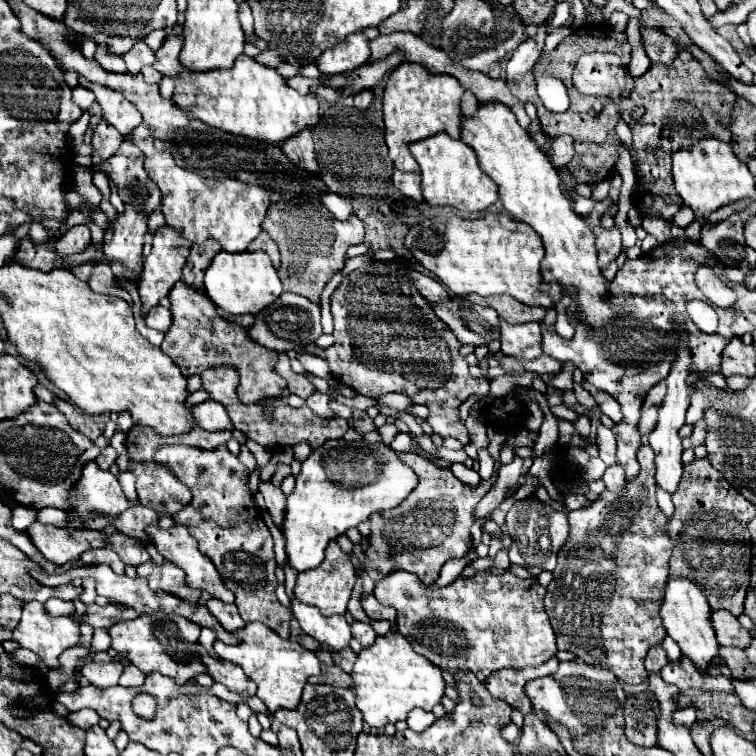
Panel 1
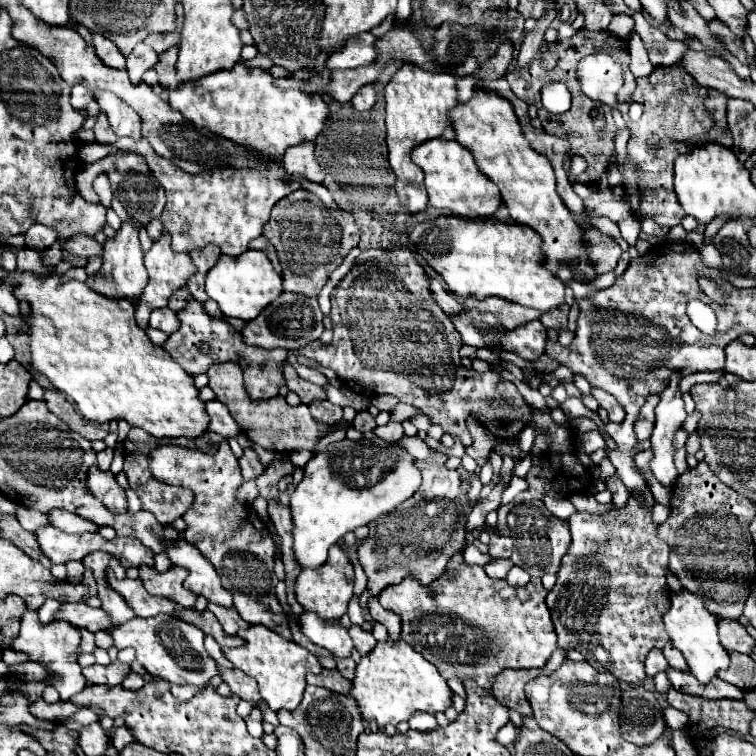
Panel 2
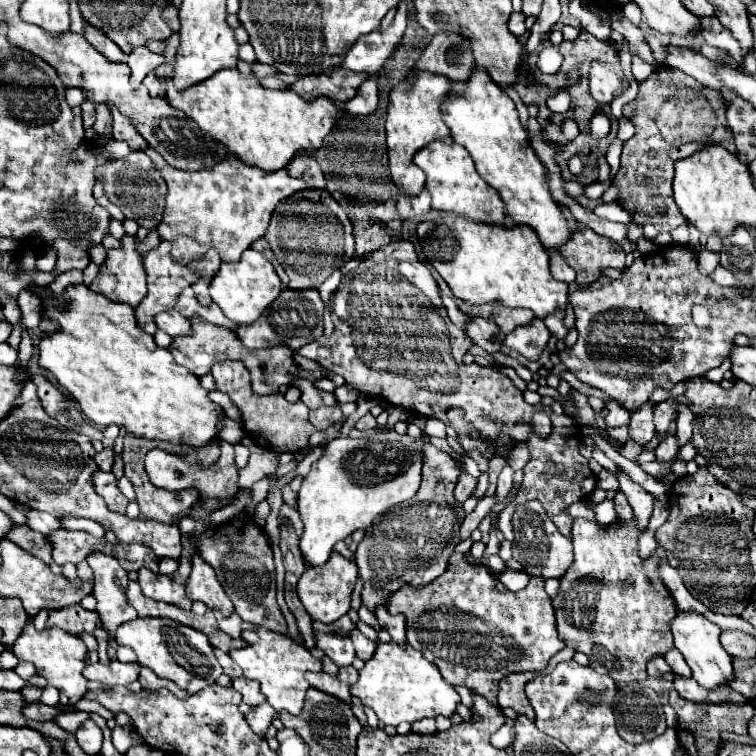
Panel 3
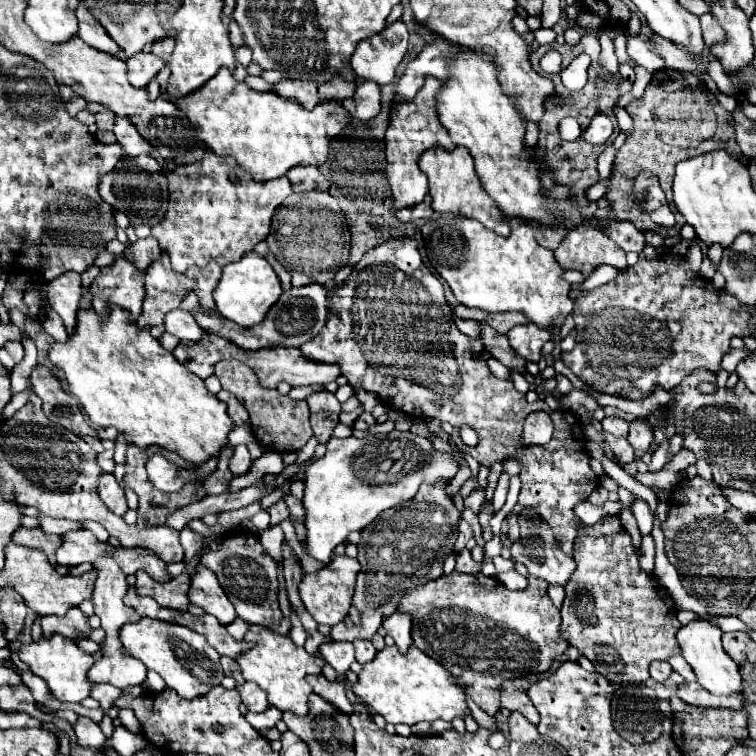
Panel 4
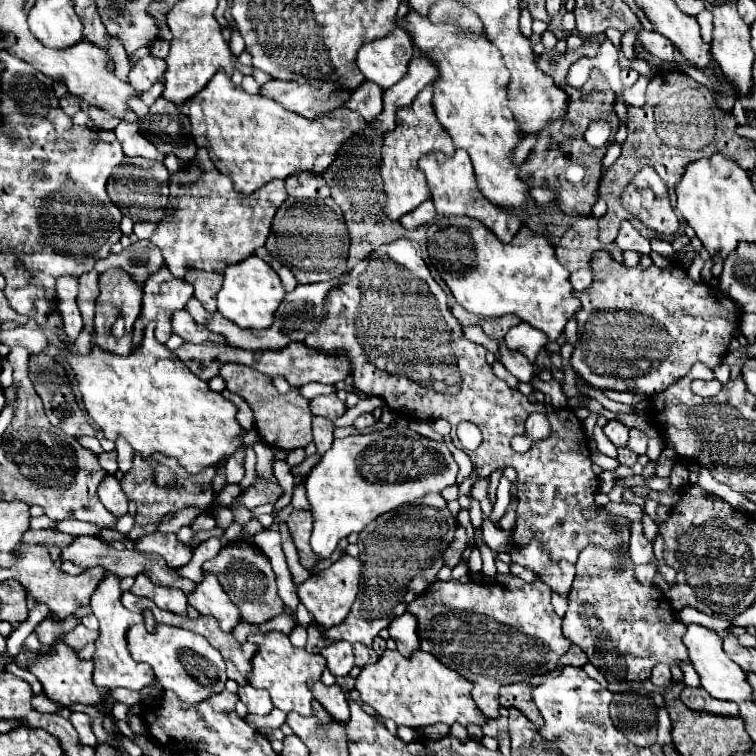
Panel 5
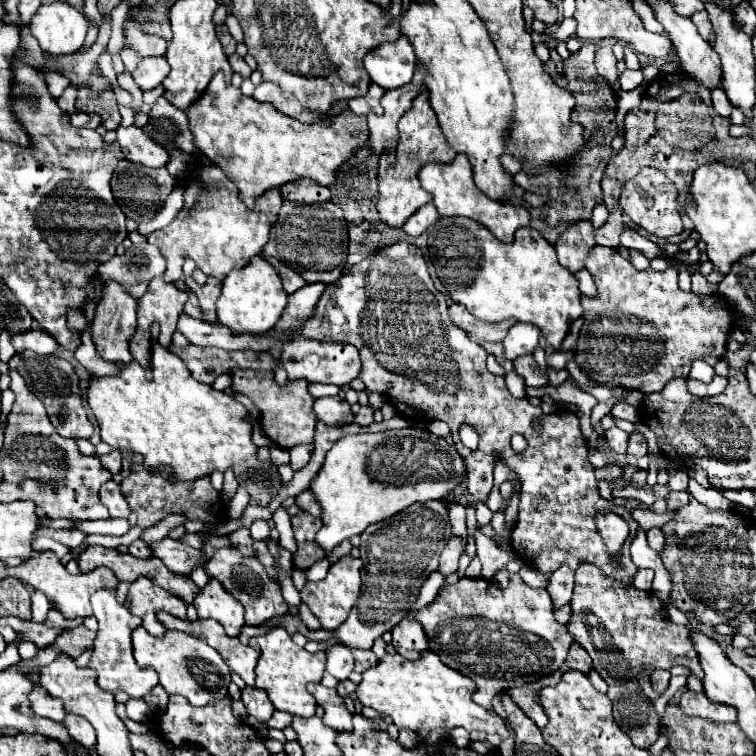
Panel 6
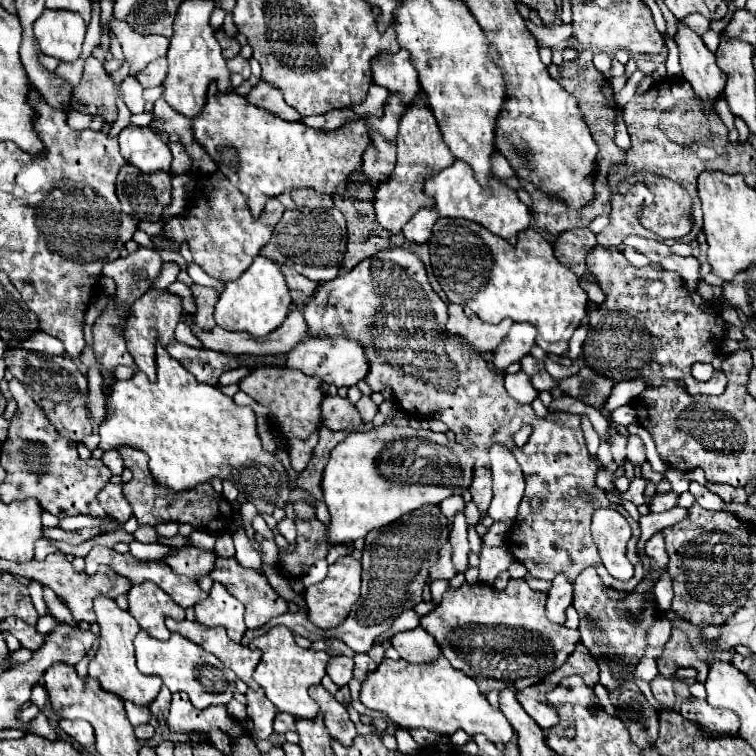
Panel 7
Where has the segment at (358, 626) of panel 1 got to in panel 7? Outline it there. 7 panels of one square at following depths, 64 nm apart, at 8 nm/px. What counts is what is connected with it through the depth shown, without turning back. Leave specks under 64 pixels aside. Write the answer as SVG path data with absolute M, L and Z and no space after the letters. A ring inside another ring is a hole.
M354 654L354 662L356 662L356 666L354 666L354 676L356 676L358 680L364 680L366 674L376 668L374 660L372 660L368 654Z

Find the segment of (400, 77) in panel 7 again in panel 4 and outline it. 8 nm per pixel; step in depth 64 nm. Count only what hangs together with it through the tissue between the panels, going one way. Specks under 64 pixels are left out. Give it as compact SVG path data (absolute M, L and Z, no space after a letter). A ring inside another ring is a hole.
M396 20L384 32L378 32L370 40L362 40L350 58L350 66L362 80L376 84L388 84L394 80L396 68L402 62L408 46L408 28L402 20Z

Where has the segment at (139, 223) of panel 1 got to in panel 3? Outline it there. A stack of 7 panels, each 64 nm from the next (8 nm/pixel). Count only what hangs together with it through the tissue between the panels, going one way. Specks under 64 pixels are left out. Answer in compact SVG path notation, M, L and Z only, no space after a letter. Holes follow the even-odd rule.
M124 234L120 248L108 250L106 262L100 266L96 282L90 290L136 308L146 296L146 272L142 266L142 256L136 252L136 236Z

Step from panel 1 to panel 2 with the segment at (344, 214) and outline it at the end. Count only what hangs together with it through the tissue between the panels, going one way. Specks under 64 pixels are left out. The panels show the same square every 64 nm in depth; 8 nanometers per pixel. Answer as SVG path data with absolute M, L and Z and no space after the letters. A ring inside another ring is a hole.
M121 137L110 144L85 143L79 146L77 157L81 164L89 165L122 150L132 150L142 154L146 158L152 176L164 188L166 206L162 212L162 222L164 222L164 232L172 234L174 252L190 252L206 244L216 244L220 246L222 254L240 256L242 252L248 250L250 240L262 234L262 226L268 222L272 206L298 188L317 195L327 208L336 206L332 194L322 184L307 180L292 181L287 174L277 170L268 171L264 167L252 170L228 168L216 172L188 174L182 168L178 168L172 160L164 160L160 154L156 154L148 144L148 140L144 138L132 140L130 137Z

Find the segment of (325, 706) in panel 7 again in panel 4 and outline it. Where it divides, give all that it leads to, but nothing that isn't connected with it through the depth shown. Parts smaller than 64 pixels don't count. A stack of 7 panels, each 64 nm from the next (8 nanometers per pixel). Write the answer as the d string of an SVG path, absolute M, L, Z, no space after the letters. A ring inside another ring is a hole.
M322 674L320 676L310 676L308 680L310 680L314 692L320 694L322 698L326 698L328 702L332 702L340 712L346 712L346 714L352 712L352 704L346 696L346 686L342 682L338 682L338 680L330 682Z

